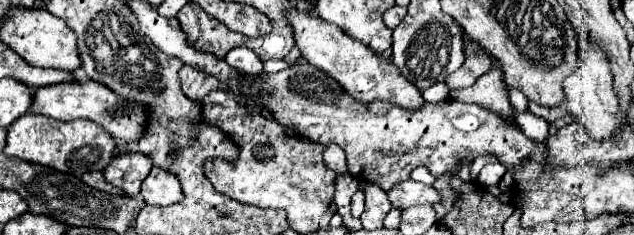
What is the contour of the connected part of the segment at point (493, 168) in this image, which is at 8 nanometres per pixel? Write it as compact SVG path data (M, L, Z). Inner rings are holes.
M489 163L489 165L485 165L481 169L479 183L483 187L497 187L501 183L501 177L505 175L505 171L507 171L505 165L501 165L501 163Z

